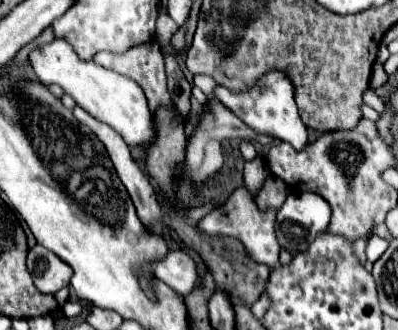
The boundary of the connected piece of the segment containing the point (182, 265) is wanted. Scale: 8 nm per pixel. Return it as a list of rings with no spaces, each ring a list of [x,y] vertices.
[[[185,249],[169,251],[167,257],[155,265],[155,277],[175,289],[181,297],[189,295],[199,283],[197,263]]]

